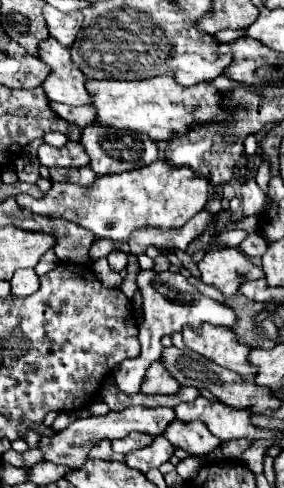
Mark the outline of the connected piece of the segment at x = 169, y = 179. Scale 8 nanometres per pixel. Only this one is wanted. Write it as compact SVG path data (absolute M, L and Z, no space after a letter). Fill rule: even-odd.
M156 160L150 166L122 172L106 174L98 178L92 186L78 186L68 182L54 182L44 198L36 200L28 194L18 194L16 200L22 208L32 210L40 216L64 218L82 228L94 232L96 238L126 240L130 232L144 226L156 228L180 228L194 214L198 214L210 196L210 182L204 176L194 174L188 166L172 166L168 160Z

